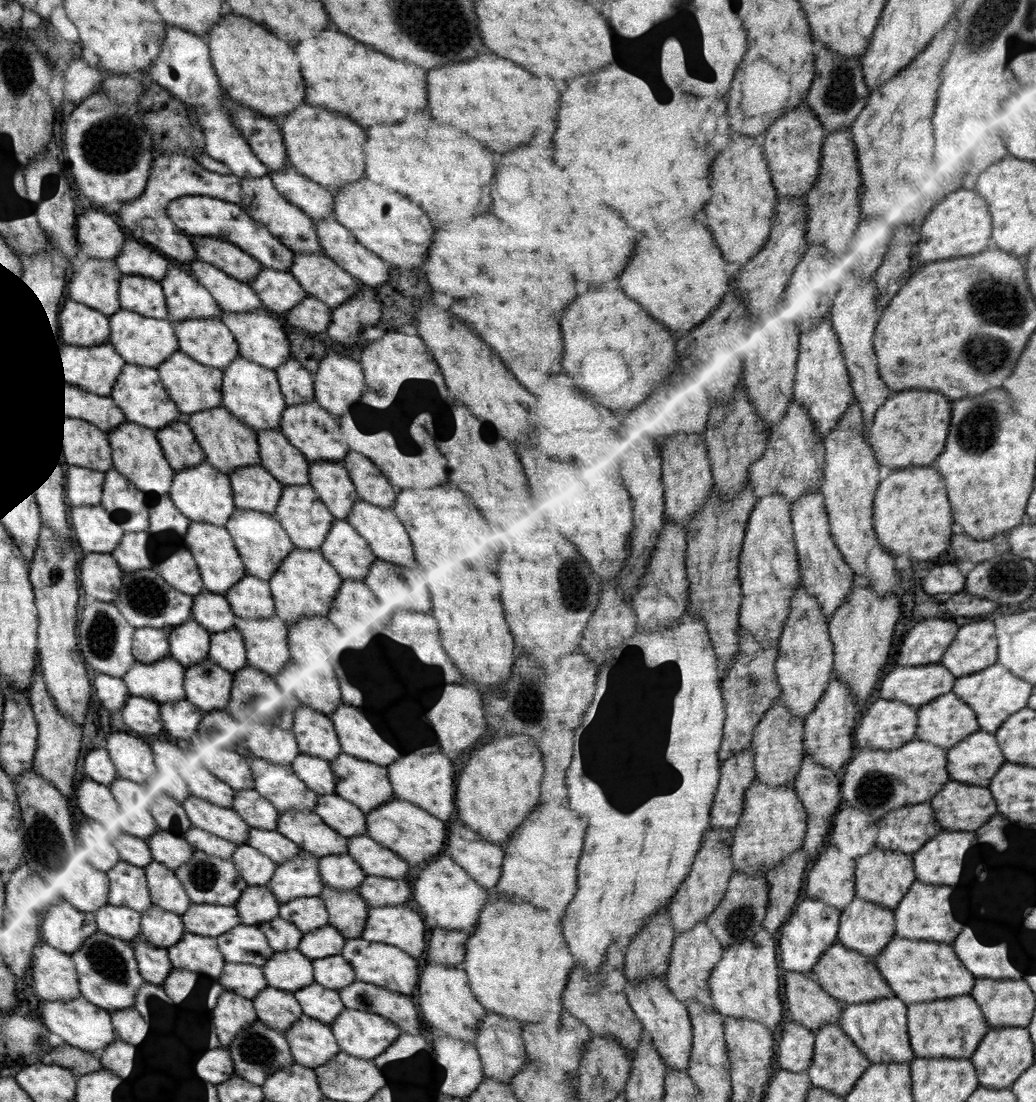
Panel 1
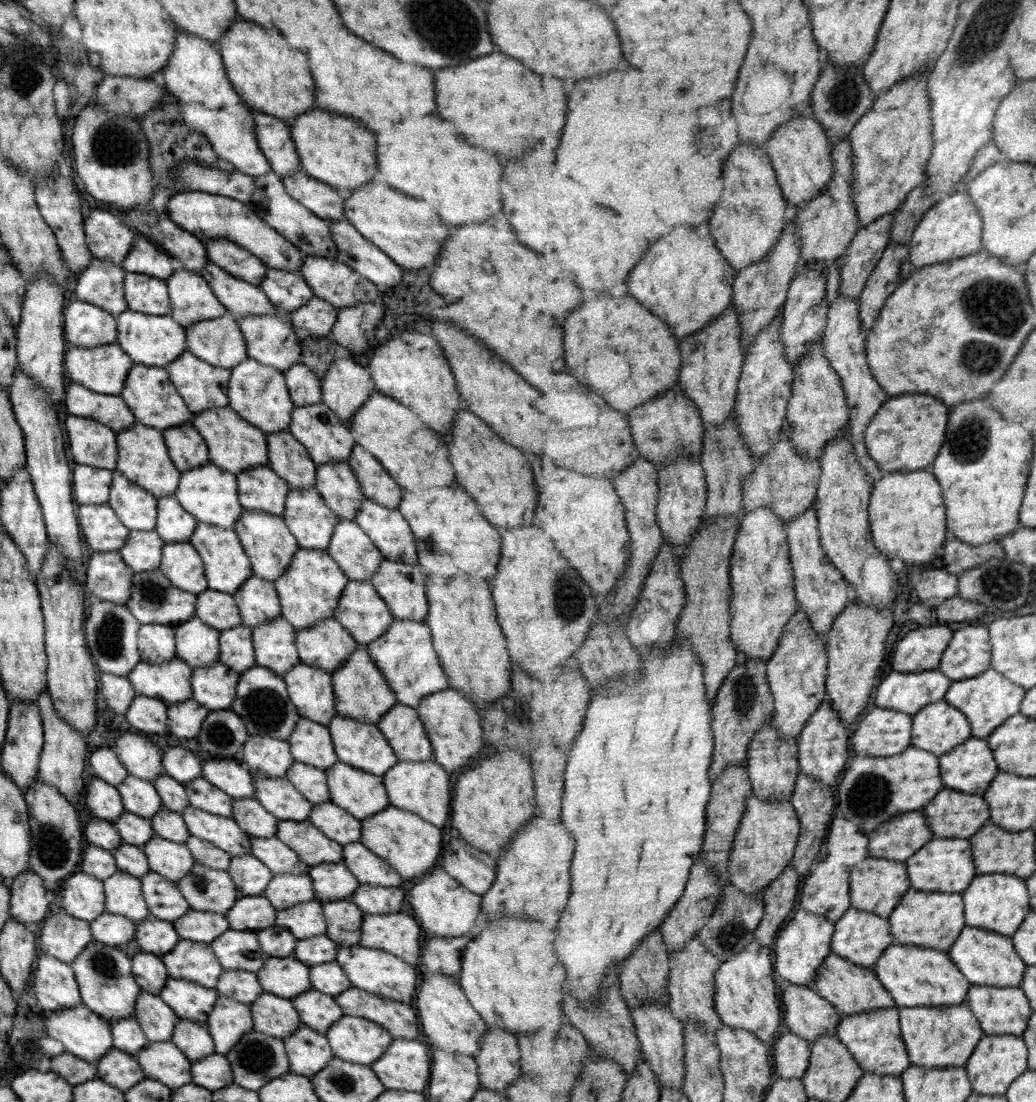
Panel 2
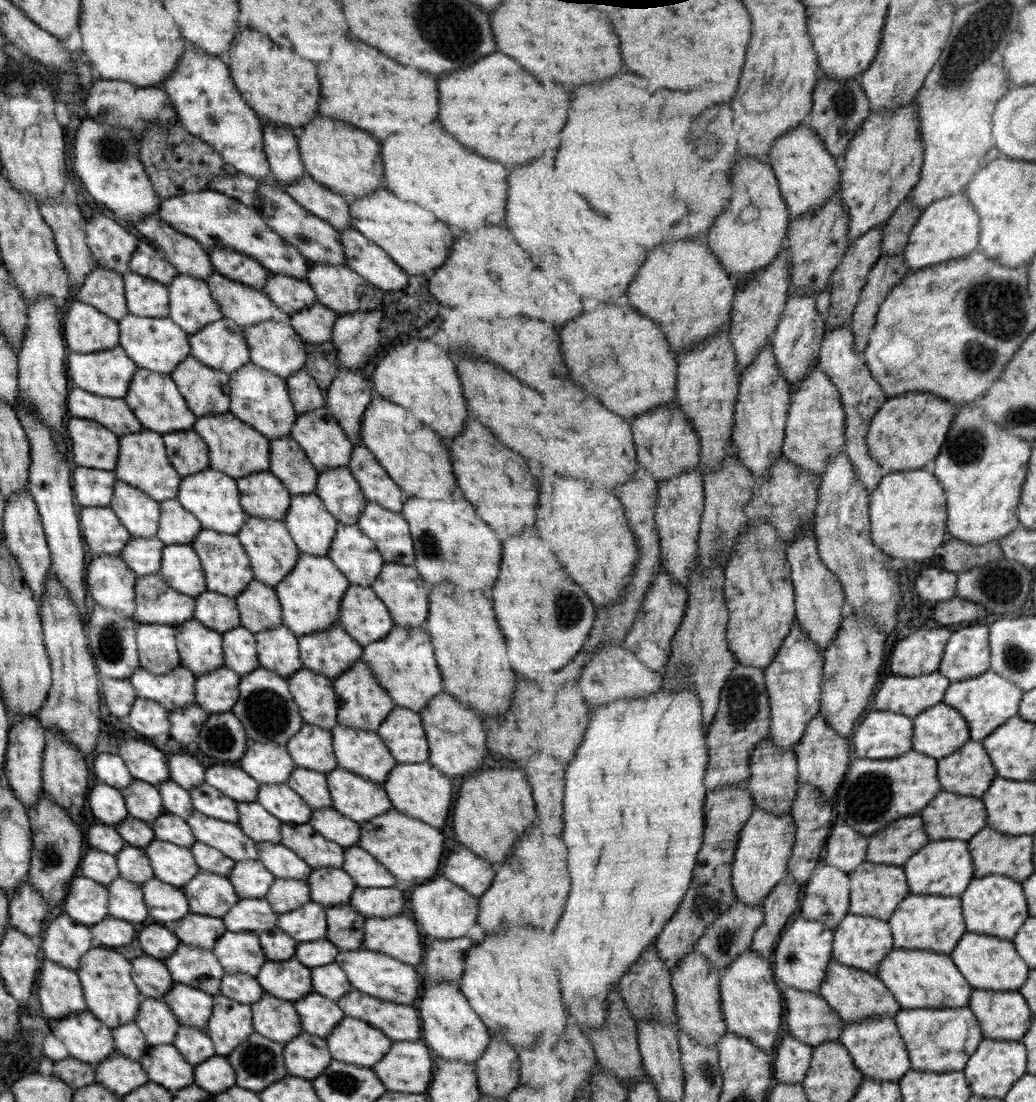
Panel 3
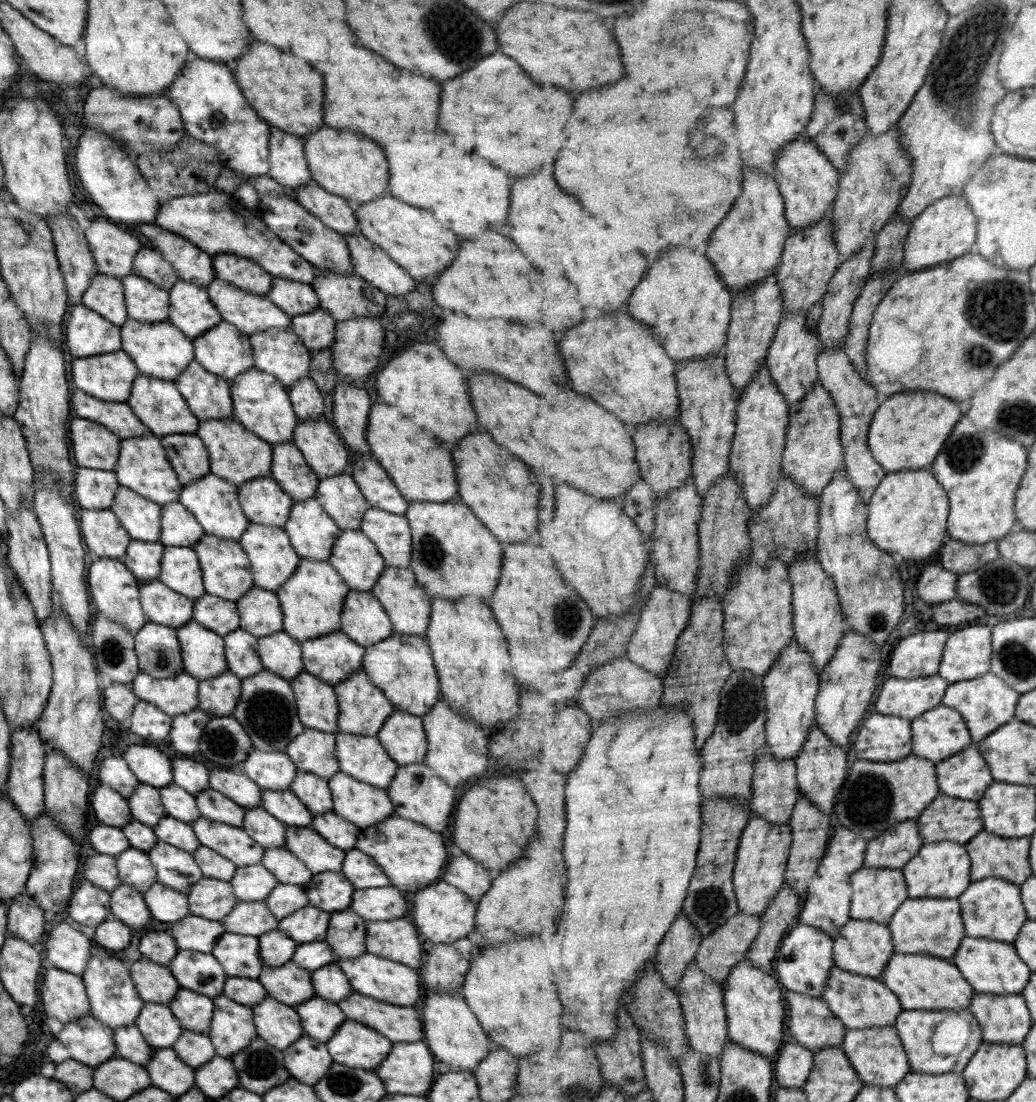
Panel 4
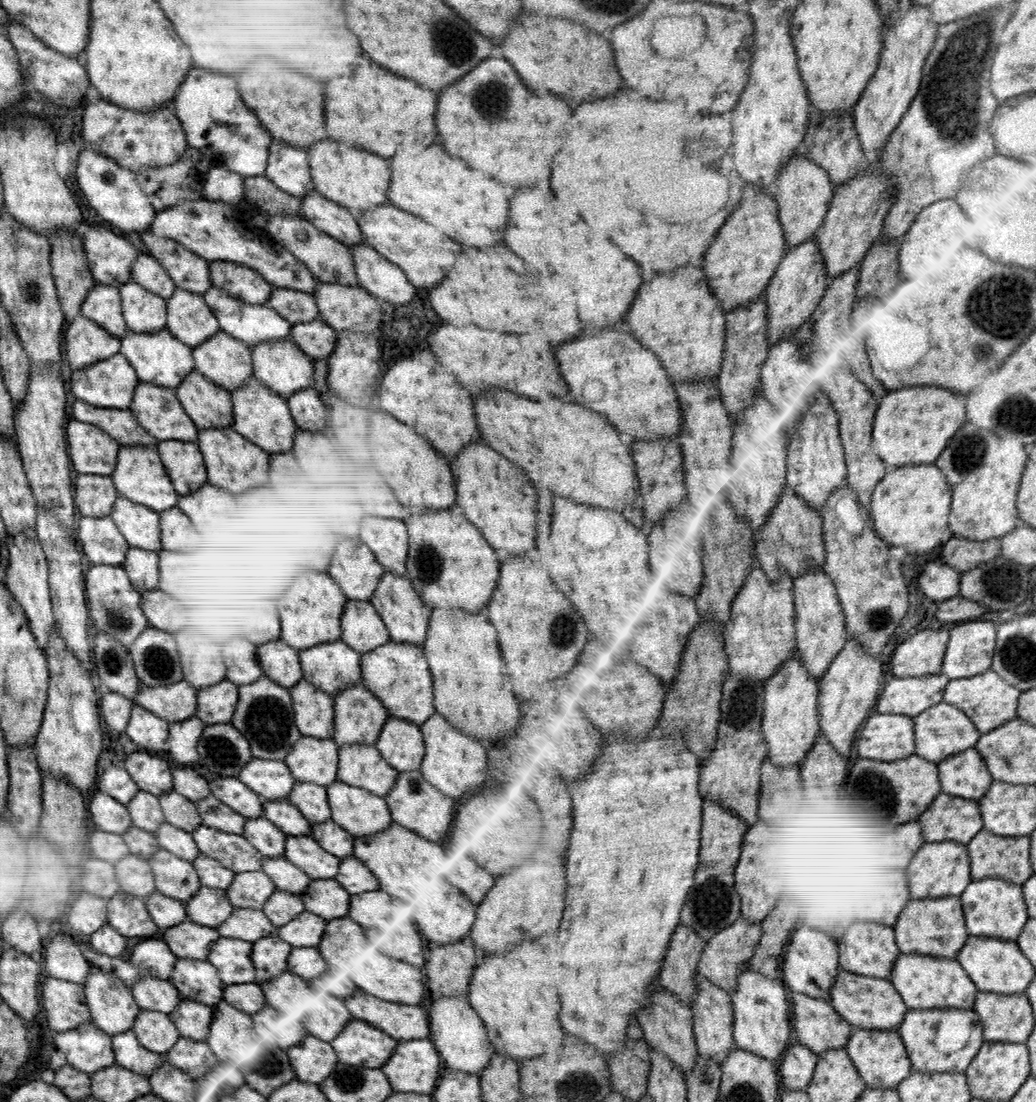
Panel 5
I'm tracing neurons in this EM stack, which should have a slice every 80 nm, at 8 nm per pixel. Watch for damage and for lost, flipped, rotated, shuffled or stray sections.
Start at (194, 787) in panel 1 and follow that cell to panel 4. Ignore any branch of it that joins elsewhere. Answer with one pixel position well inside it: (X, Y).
(215, 807)

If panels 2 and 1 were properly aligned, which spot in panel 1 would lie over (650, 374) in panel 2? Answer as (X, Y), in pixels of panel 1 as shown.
(645, 378)

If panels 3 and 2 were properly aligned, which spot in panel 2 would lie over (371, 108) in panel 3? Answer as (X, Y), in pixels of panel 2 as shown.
(371, 108)

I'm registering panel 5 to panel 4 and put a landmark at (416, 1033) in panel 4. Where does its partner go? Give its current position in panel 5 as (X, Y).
(419, 1029)

